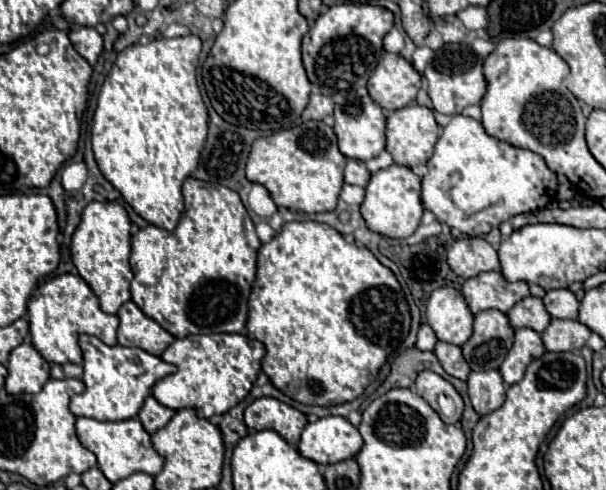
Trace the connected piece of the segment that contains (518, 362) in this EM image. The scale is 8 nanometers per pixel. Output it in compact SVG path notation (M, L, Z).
M529 329L515 331L515 343L499 367L499 373L507 385L513 385L523 379L525 367L533 359L537 359L537 347L539 347L539 357L541 357L545 353L545 347L541 343L541 337L535 331L529 331Z

